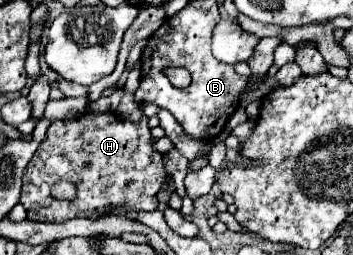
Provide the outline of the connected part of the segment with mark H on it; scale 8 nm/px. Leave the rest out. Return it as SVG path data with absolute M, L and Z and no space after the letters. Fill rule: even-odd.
M83 113L75 119L53 121L47 129L45 139L41 141L35 157L27 165L23 173L23 193L21 203L27 209L27 217L33 221L51 221L61 223L73 217L89 217L97 219L105 215L111 205L125 205L137 211L155 211L157 209L157 191L165 183L165 169L161 163L161 153L151 149L151 133L147 125L147 117L139 123L131 123L117 113ZM55 181L73 181L77 187L77 197L73 201L59 201L51 195L51 187Z

